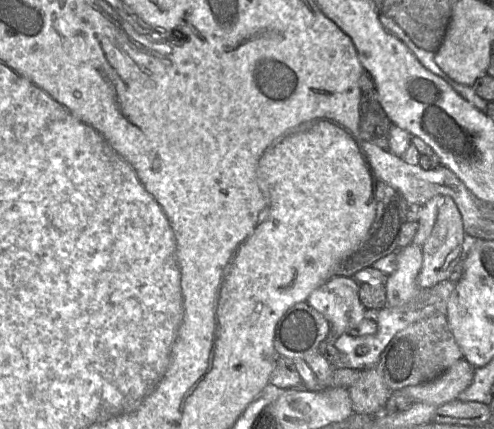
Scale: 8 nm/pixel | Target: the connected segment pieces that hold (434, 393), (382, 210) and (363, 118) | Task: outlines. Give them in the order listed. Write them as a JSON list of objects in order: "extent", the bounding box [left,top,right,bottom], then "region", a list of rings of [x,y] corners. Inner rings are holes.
[{"extent":[400,359,474,406],"region":[[[460,359],[435,379],[400,390],[414,403],[441,406],[458,399],[459,394],[472,383],[474,369],[467,360]]]},{"extent":[337,179,408,277],"region":[[[377,179],[375,219],[361,244],[338,265],[337,275],[352,277],[358,271],[366,267],[371,267],[374,262],[382,257],[392,252],[397,252],[399,250],[399,234],[402,225],[406,222],[408,205],[400,192]]]},{"extent":[359,91,392,151],"region":[[[376,91],[362,92],[359,102],[361,139],[390,151],[389,131],[392,125],[378,100]]]}]

